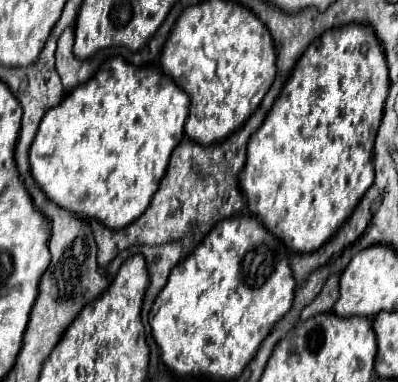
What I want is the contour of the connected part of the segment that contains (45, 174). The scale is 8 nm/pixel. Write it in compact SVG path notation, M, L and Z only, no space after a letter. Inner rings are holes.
M112 57L100 65L94 77L70 91L58 107L52 107L40 121L30 147L30 171L34 181L68 211L94 217L110 229L126 227L150 205L160 179L166 173L174 147L184 137L184 123L190 97L154 67L134 67L122 57Z

